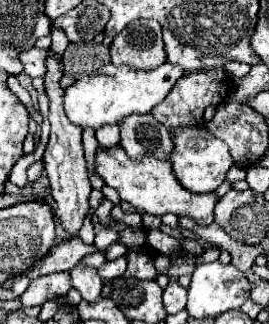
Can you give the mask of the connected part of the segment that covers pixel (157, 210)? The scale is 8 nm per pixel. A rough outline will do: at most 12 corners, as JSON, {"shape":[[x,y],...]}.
{"shape":[[118,145],[96,171],[120,199],[156,217],[214,221],[216,193],[178,183],[170,161],[130,161]]}

